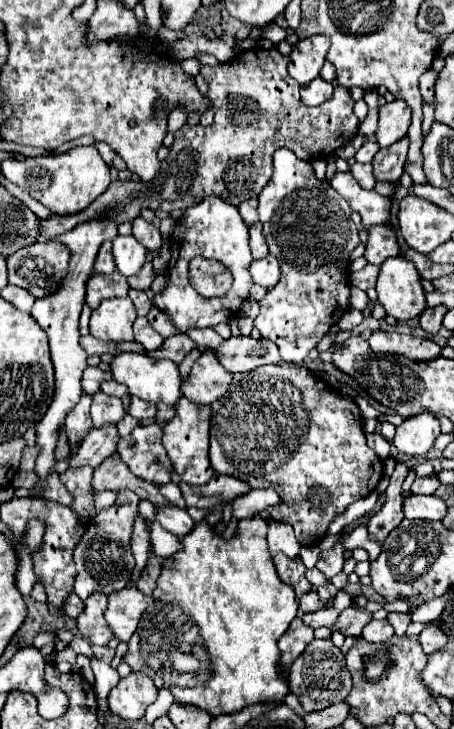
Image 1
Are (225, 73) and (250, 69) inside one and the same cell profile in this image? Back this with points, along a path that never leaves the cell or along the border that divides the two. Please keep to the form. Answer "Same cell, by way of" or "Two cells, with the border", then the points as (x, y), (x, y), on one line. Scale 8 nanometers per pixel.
Same cell, by way of (238, 69)

